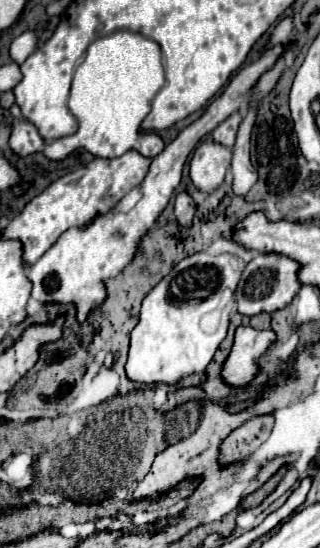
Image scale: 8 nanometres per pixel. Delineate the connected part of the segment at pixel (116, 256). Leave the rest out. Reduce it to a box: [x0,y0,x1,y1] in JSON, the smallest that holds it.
[29,47,281,321]

